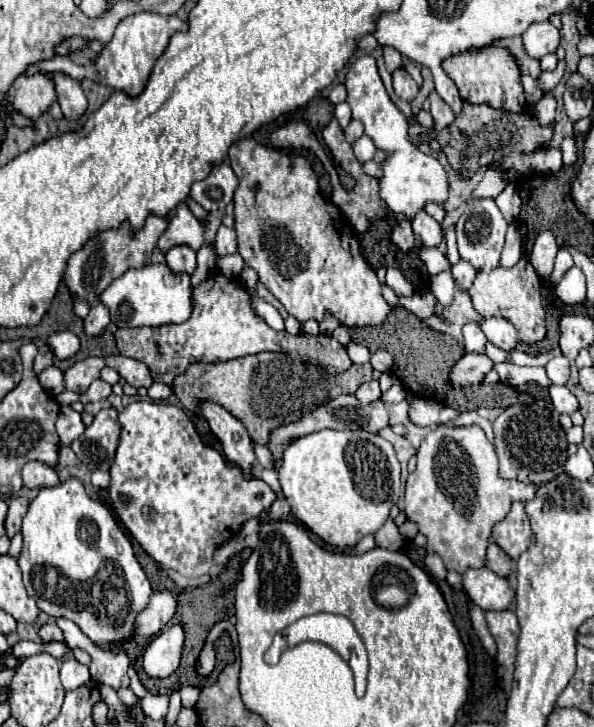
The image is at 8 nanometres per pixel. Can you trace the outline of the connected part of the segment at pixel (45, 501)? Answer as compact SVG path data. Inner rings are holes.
M70 478L60 486L42 488L40 494L32 500L28 514L24 516L22 538L24 544L18 556L18 566L24 574L24 586L28 594L34 592L36 604L42 612L54 618L66 616L74 620L96 644L110 646L112 642L130 638L134 618L148 604L152 588L134 556L130 540L116 524L112 512L104 504L92 500L80 480Z

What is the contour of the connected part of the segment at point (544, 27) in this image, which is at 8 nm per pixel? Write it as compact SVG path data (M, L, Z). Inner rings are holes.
M534 22L524 34L522 44L530 58L540 60L542 56L556 52L558 48L558 28L554 28L550 22Z

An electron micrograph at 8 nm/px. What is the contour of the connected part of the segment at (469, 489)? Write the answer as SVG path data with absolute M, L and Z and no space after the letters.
M436 426L424 440L418 450L416 470L408 476L406 482L406 516L418 524L420 532L428 538L428 552L442 556L448 570L466 572L466 568L482 568L486 562L486 548L494 524L502 521L510 510L510 480L500 478L498 458L494 446L488 442L480 426Z

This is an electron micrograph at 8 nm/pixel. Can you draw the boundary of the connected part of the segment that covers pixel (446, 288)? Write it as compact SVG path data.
M442 272L432 278L432 284L430 284L432 294L444 308L448 308L454 300L454 286L456 284L454 284L454 278L450 272Z

